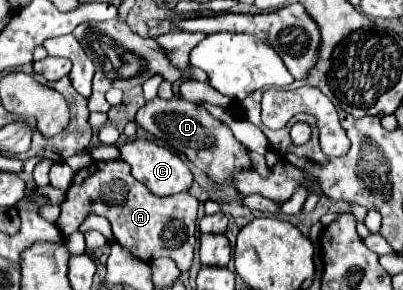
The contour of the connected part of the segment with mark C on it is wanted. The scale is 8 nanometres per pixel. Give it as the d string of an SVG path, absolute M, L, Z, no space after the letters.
M134 139L134 141L128 141L124 145L118 145L118 149L120 149L120 159L130 165L132 175L140 183L144 183L154 195L164 197L164 195L176 195L176 193L190 189L192 171L174 151L170 151L162 145L156 145L154 141L148 141L148 139Z

